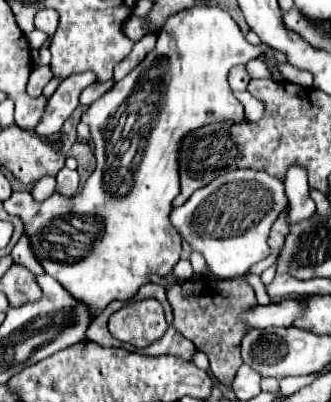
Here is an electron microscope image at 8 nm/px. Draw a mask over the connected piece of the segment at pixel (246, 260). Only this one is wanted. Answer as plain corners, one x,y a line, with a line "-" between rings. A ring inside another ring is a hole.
236,168
196,190
184,206
172,210
170,218
190,248
206,258
216,276
232,278
248,272
252,264
270,254
268,236
280,212
288,212
288,196
282,180
268,176
264,170

